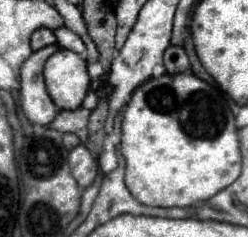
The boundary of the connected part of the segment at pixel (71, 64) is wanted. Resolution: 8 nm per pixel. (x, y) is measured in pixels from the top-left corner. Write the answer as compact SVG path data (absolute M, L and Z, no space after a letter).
M58 49L44 65L44 81L58 109L78 109L90 91L86 59L74 51Z

